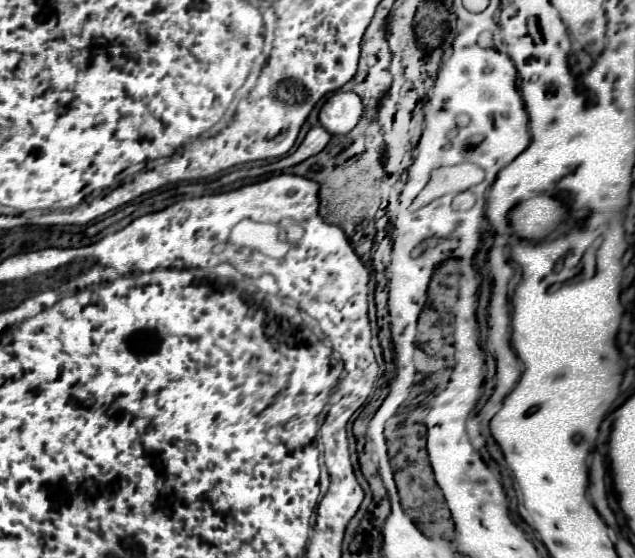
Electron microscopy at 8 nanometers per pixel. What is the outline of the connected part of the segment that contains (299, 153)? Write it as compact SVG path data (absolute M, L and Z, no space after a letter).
M315 125L315 127L307 133L305 141L297 147L297 151L291 153L291 155L287 155L287 157L291 157L289 167L293 167L293 165L297 165L297 163L301 163L301 161L305 161L305 159L321 153L321 151L325 149L325 145L329 143L329 139L331 139L331 135L329 135L321 125Z

